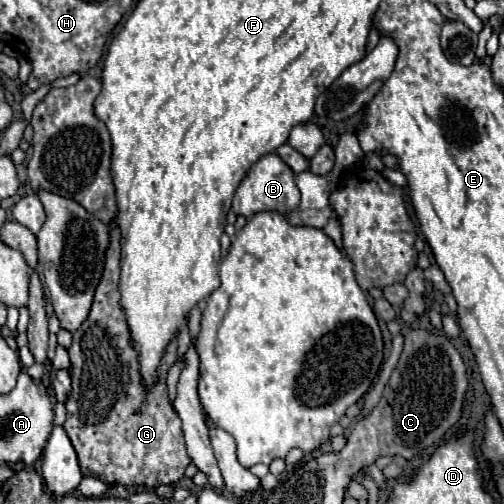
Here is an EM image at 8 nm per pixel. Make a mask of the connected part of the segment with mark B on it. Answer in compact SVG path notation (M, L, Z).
M270 153L270 155L260 157L248 169L246 177L242 179L240 187L234 193L232 211L236 215L244 215L246 219L250 219L254 213L260 213L260 211L278 211L278 213L286 215L288 211L296 209L298 203L300 203L300 191L296 189L292 169L288 169L288 165L284 165L284 161L280 161L280 157L276 157L276 153Z

